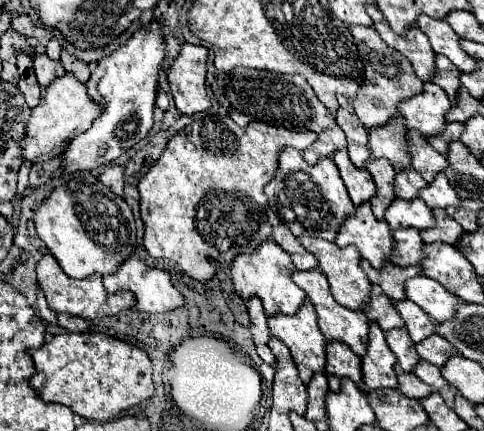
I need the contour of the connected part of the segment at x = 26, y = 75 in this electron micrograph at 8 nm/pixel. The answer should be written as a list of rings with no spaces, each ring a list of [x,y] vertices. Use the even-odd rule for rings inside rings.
[[[18,55],[18,71],[20,71],[20,81],[18,81],[18,89],[22,91],[26,103],[30,107],[36,107],[40,103],[40,95],[42,95],[42,87],[38,85],[36,77],[34,77],[34,69],[32,69],[32,59],[28,55]]]

